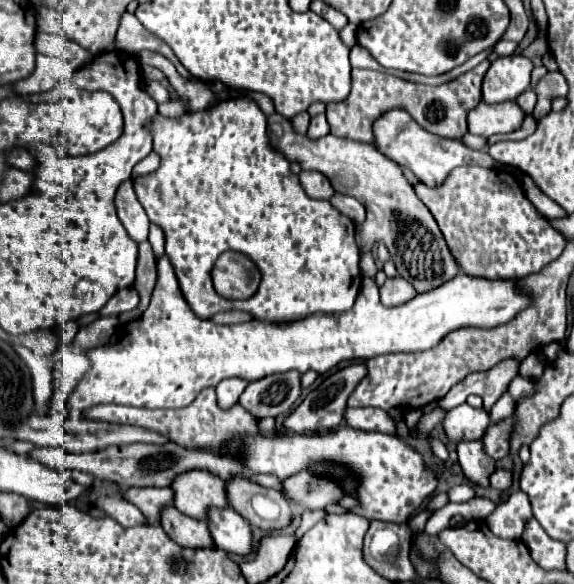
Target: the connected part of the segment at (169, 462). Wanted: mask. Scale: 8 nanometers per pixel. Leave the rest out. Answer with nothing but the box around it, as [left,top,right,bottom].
[29,442,245,488]

